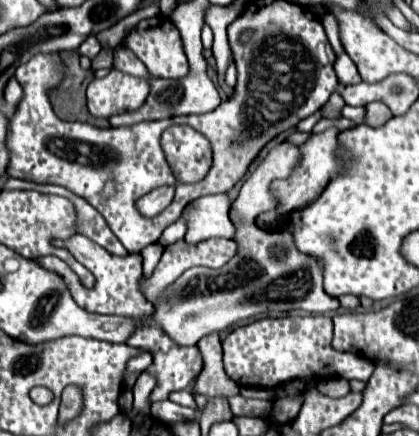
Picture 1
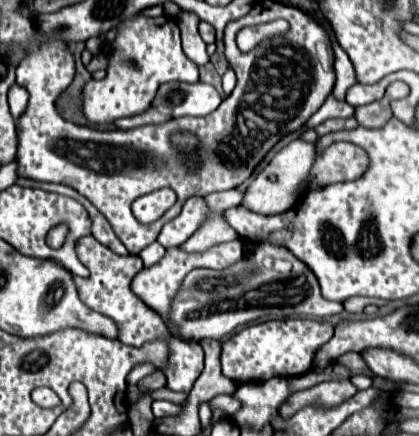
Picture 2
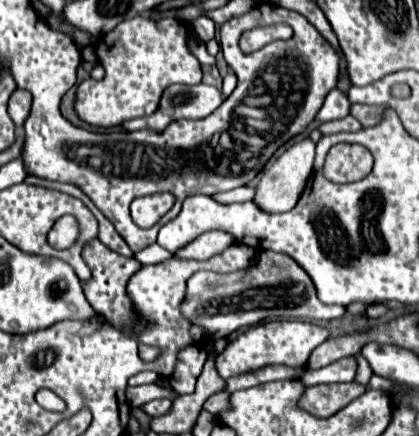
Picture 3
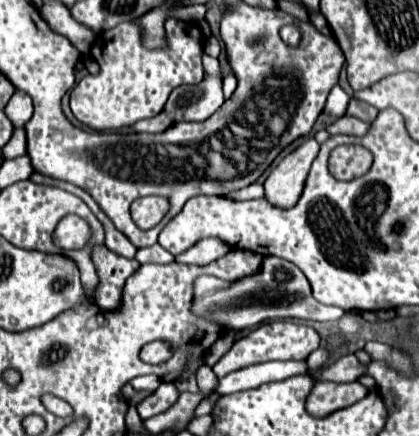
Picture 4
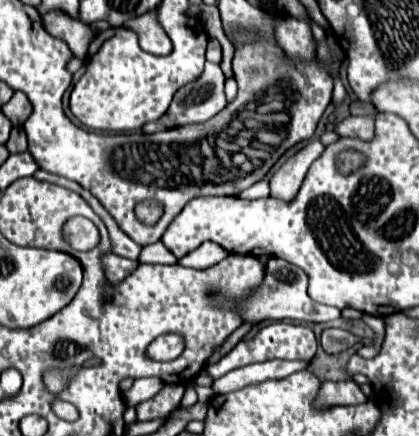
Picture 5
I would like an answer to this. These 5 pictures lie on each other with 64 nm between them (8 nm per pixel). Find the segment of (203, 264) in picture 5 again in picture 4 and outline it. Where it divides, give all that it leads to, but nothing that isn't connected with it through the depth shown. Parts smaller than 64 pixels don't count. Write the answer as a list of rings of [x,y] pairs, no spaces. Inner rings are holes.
[[[207,238],[200,240],[184,254],[176,256],[176,262],[180,264],[194,264],[194,266],[206,266],[215,260],[222,258],[230,247],[219,238]]]

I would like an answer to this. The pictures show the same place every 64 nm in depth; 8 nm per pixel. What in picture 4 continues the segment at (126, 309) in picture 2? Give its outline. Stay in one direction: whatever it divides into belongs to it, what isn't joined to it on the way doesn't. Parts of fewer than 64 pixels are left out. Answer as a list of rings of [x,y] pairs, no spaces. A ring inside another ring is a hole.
[[[96,246],[92,252],[92,260],[98,270],[98,290],[94,302],[102,310],[114,310],[120,304],[120,294],[126,278],[138,270],[138,260],[120,258],[118,254],[110,252],[106,246]]]

